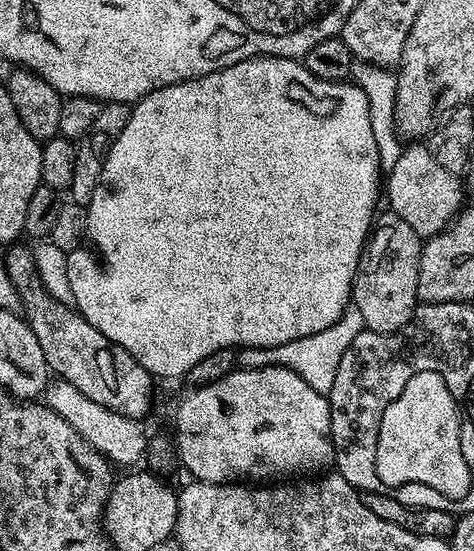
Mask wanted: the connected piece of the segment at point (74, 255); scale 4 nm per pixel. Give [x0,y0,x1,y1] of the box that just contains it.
[66,56,380,378]

